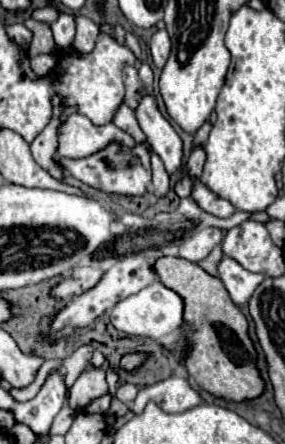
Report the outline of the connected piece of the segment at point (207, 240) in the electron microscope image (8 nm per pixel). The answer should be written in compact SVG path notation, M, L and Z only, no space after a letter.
M207 227L207 229L193 231L179 245L179 257L187 259L187 261L193 261L193 263L199 263L221 241L223 241L223 231L217 229L217 227Z

